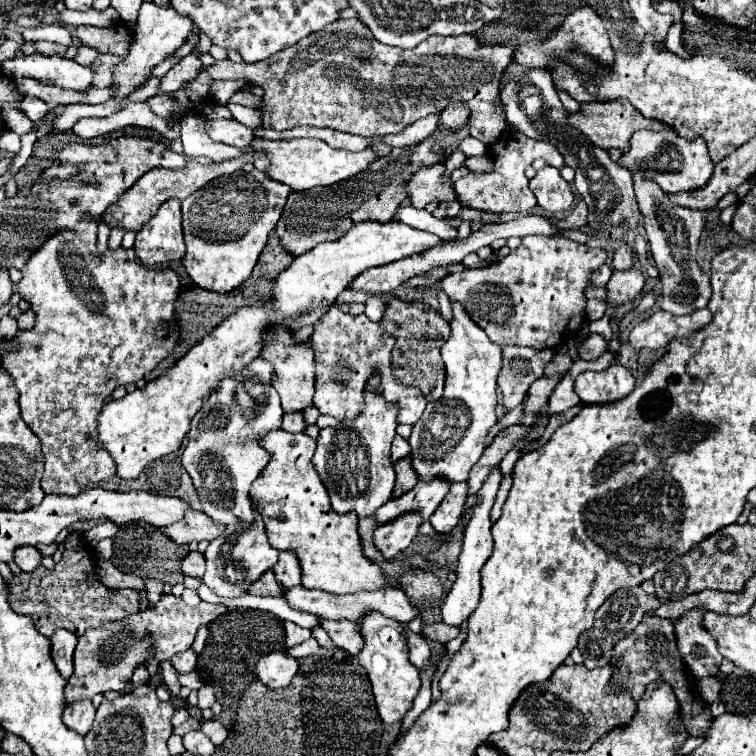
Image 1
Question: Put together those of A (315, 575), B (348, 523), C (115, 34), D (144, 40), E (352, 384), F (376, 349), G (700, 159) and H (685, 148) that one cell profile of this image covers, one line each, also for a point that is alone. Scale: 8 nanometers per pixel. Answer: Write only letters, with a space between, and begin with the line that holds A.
A B
C
D
E F
G H

